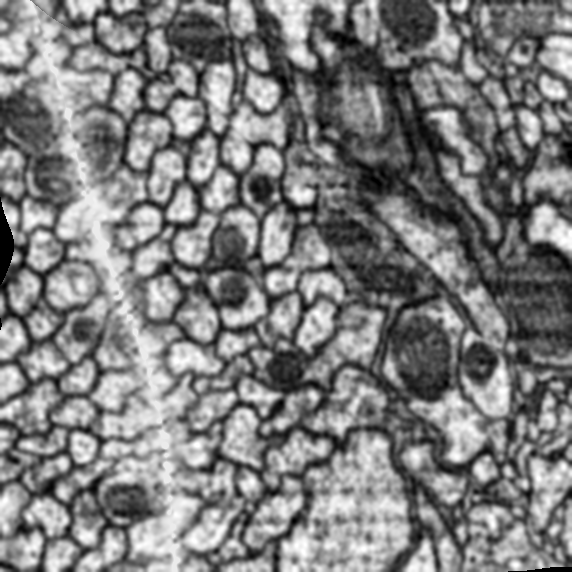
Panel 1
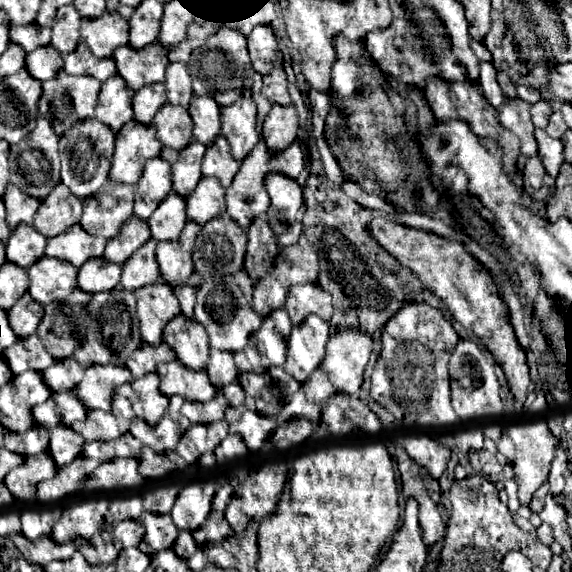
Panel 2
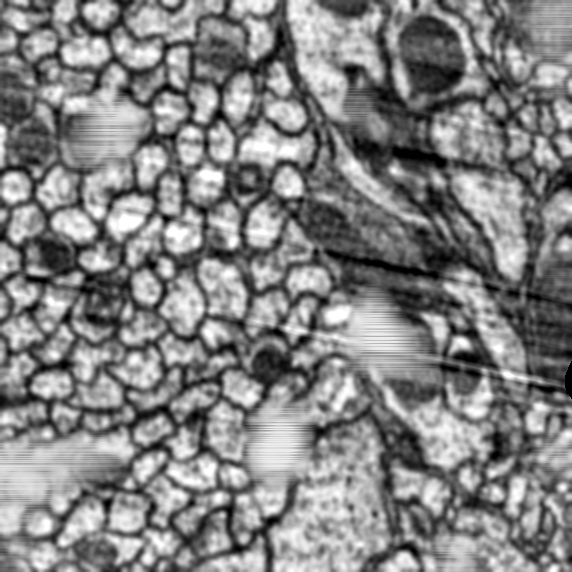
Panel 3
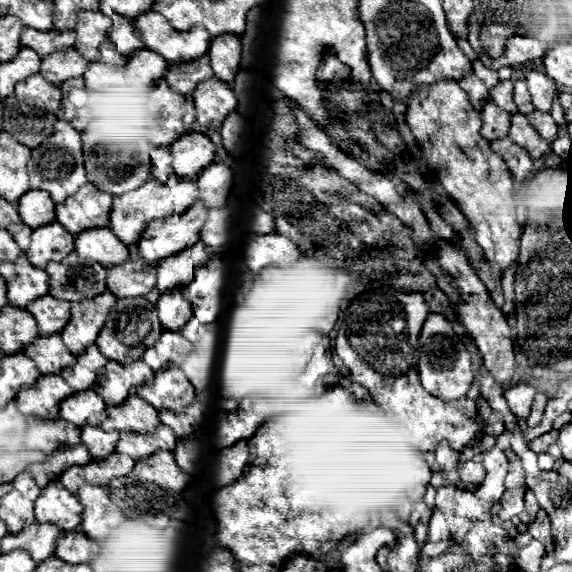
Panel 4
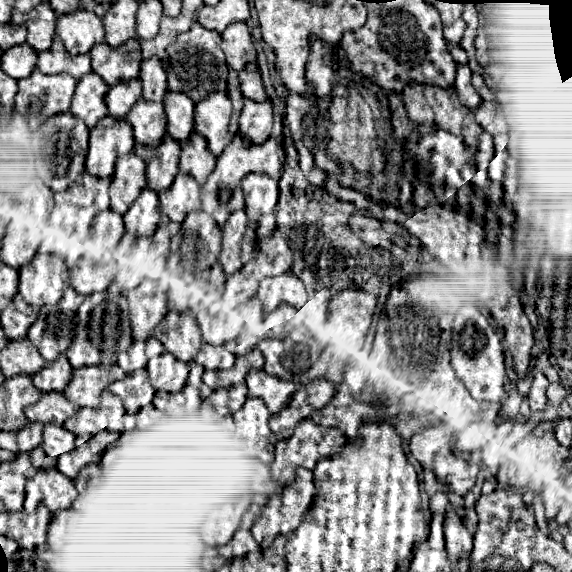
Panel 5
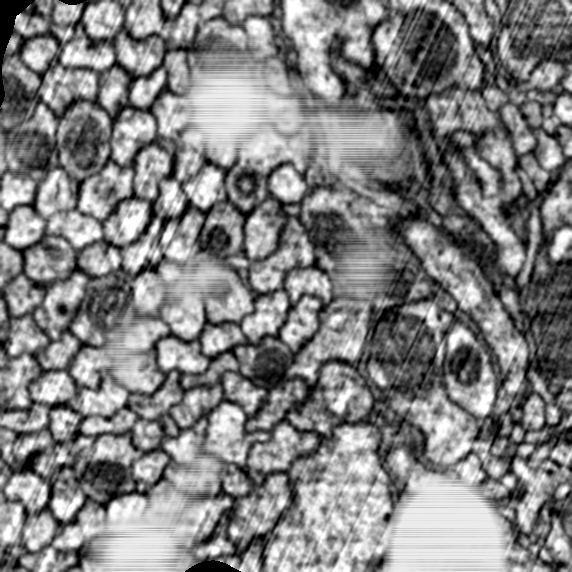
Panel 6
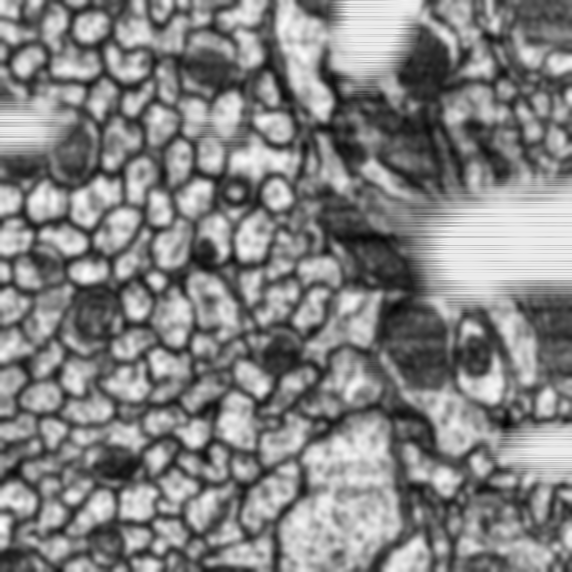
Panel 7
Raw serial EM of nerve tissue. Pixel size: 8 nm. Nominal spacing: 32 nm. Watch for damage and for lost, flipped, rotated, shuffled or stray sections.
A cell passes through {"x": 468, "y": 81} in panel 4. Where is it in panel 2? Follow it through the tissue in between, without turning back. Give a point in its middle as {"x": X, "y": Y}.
{"x": 492, "y": 92}

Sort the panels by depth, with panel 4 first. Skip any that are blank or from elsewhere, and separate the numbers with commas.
4, 3, 7, 6, 1, 5, 2

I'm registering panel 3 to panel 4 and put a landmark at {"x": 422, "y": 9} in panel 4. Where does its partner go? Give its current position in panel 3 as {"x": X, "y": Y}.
{"x": 448, "y": 33}

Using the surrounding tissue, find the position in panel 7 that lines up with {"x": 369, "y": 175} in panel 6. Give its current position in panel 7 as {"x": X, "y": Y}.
{"x": 380, "y": 164}

